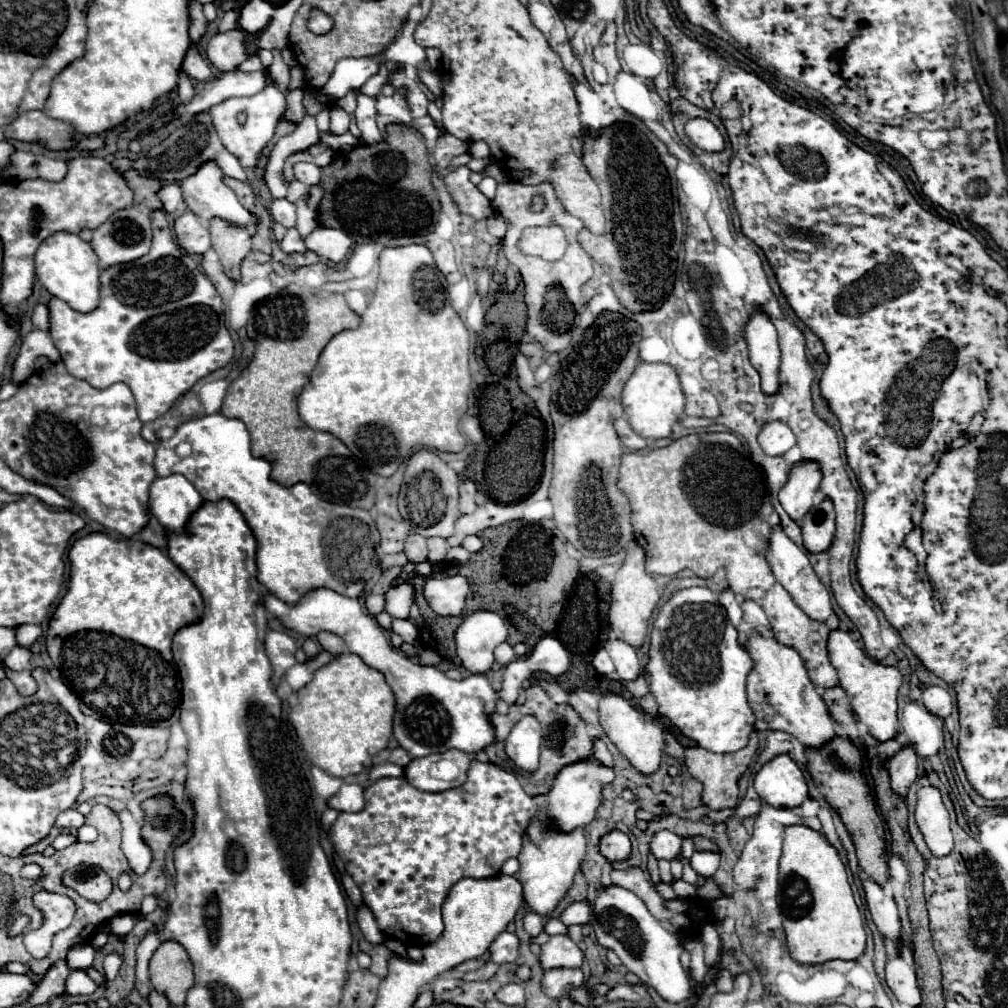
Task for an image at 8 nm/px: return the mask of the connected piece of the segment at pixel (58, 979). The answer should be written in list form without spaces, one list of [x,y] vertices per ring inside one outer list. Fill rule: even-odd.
[[[57,961],[53,963],[53,967],[49,967],[49,971],[43,975],[43,979],[37,983],[37,991],[33,991],[33,995],[29,997],[29,1005],[43,1005],[53,997],[59,997],[65,993],[65,979],[69,975],[69,967],[65,961]]]

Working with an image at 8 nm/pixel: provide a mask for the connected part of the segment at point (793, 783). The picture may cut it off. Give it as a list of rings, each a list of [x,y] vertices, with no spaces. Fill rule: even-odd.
[[[779,755],[755,775],[755,791],[771,807],[799,807],[807,799],[807,781],[789,755]]]

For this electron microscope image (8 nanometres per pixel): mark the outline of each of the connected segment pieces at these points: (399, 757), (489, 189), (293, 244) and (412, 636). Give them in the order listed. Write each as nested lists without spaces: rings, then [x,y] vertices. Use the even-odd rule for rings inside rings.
[[[397,747],[397,749],[393,749],[393,751],[391,751],[389,761],[391,761],[391,763],[395,763],[395,765],[401,765],[401,767],[407,767],[407,765],[409,765],[409,761],[411,761],[411,757],[407,755],[407,751],[405,751],[405,749]]]
[[[483,177],[483,181],[477,185],[477,189],[491,201],[495,195],[495,189],[497,189],[497,181],[493,177]]]
[[[289,229],[289,231],[287,231],[285,239],[281,241],[281,249],[283,249],[285,253],[305,253],[305,251],[307,251],[305,241],[303,241],[303,237],[299,235],[297,229]]]
[[[395,619],[393,621],[393,633],[401,635],[405,643],[417,643],[417,629],[407,619]]]

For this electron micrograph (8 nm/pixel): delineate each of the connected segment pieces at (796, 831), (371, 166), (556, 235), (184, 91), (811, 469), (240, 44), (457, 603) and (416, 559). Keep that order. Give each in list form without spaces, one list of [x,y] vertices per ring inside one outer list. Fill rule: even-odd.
[[[803,825],[785,829],[779,861],[779,903],[783,929],[791,957],[803,965],[819,965],[831,959],[853,961],[865,951],[865,925],[847,883],[845,865],[823,833]]]
[[[387,125],[385,143],[373,147],[359,145],[343,157],[335,155],[335,161],[321,171],[319,185],[325,189],[325,197],[317,209],[319,225],[341,229],[357,243],[375,239],[383,233],[389,233],[393,237],[419,235],[437,223],[437,215],[441,211],[439,199],[431,185],[431,175],[433,175],[433,167],[429,165],[429,153],[425,149],[423,135],[411,127]]]
[[[559,225],[527,227],[517,243],[519,251],[525,255],[537,255],[545,261],[557,261],[565,253],[565,237]]]
[[[181,73],[181,75],[179,75],[179,97],[181,97],[181,101],[185,103],[185,101],[189,101],[193,95],[195,95],[195,89],[193,89],[189,77],[187,77],[185,73]]]
[[[801,461],[791,471],[787,485],[779,491],[779,503],[795,523],[801,523],[805,513],[819,501],[819,481],[819,465],[813,461]]]
[[[241,29],[217,33],[207,43],[207,57],[219,71],[237,69],[247,59],[244,46],[244,32]]]
[[[461,575],[455,577],[429,577],[425,583],[425,599],[437,615],[461,615],[469,581]]]
[[[411,533],[405,541],[405,555],[409,561],[413,563],[421,563],[421,561],[427,561],[427,543],[421,535],[417,533]]]

